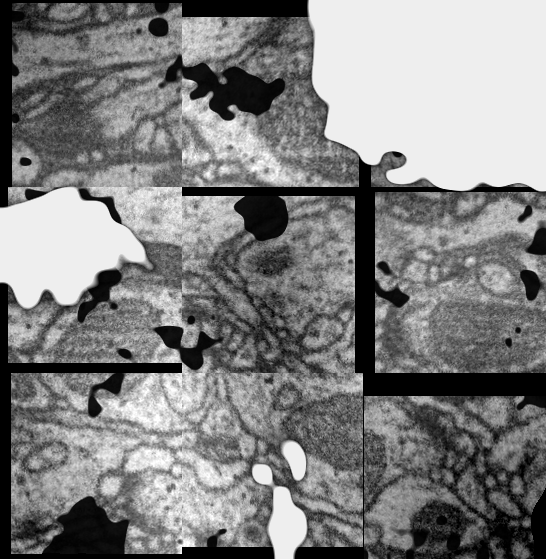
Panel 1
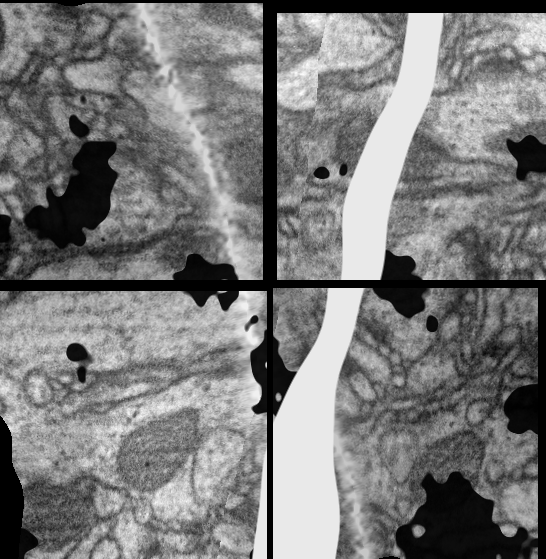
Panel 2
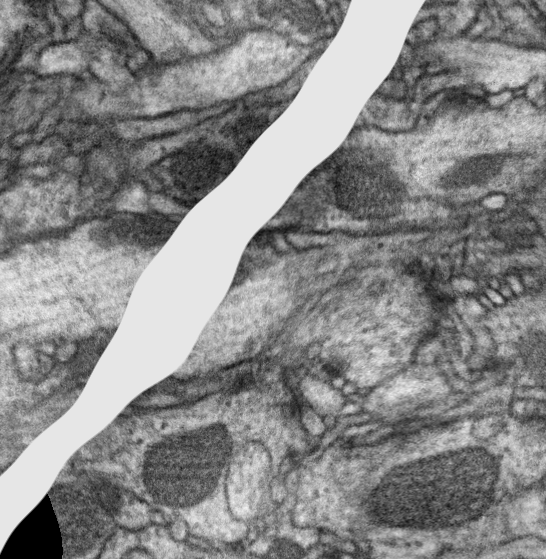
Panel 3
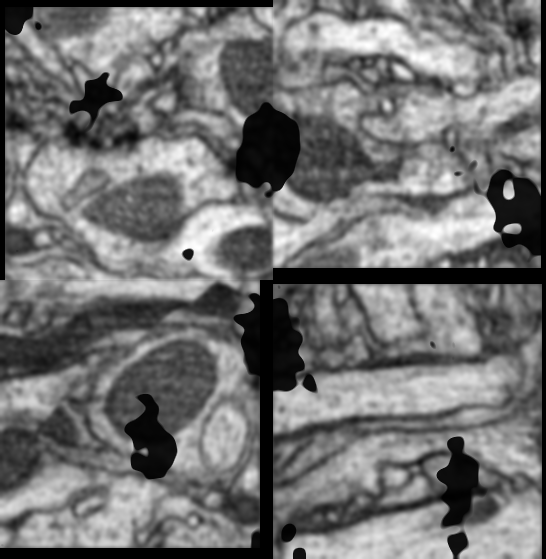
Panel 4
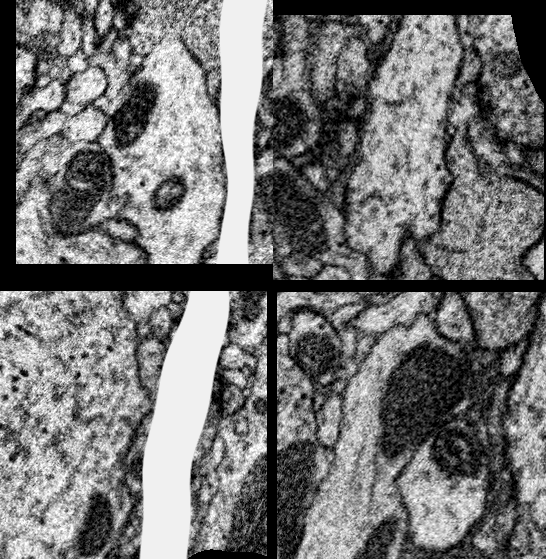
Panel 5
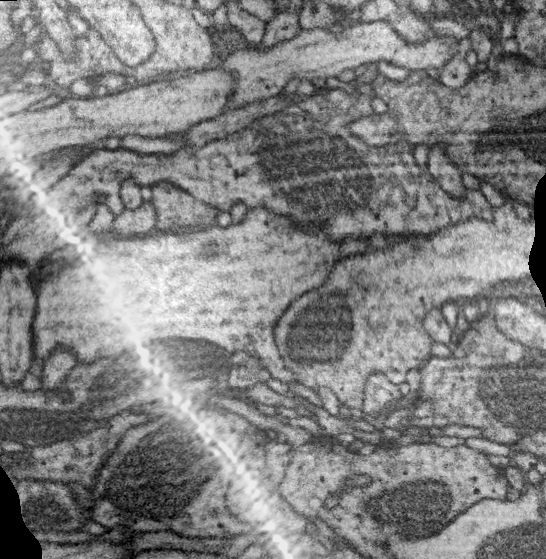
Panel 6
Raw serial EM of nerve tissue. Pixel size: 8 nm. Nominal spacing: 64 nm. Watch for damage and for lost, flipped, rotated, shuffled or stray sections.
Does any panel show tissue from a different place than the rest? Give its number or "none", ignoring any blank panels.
5

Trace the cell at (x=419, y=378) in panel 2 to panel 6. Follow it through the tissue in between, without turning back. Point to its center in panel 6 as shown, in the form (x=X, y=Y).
(x=381, y=393)

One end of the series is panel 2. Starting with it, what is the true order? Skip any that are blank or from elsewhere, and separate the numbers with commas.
2, 3, 1, 4, 6

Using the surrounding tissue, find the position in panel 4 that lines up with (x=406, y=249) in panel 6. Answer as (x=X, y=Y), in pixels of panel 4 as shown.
(x=422, y=209)

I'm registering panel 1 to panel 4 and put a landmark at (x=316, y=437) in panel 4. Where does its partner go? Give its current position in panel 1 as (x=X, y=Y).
(x=85, y=83)

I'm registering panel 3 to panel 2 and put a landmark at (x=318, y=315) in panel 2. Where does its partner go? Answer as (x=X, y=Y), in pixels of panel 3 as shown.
(x=306, y=364)

